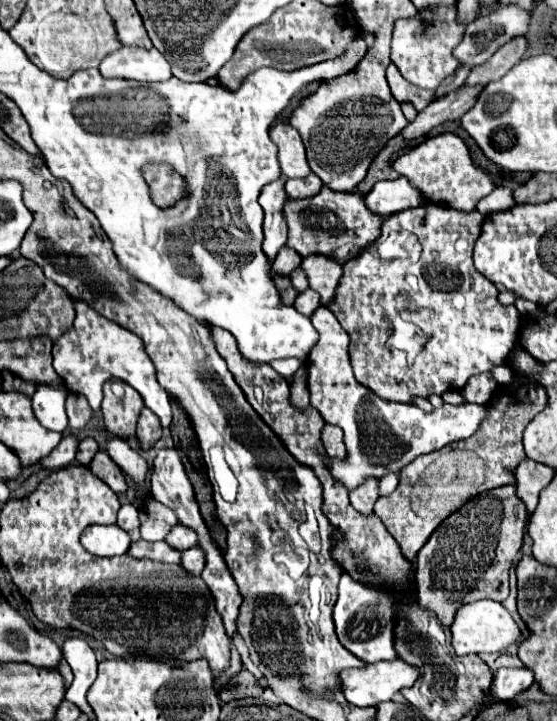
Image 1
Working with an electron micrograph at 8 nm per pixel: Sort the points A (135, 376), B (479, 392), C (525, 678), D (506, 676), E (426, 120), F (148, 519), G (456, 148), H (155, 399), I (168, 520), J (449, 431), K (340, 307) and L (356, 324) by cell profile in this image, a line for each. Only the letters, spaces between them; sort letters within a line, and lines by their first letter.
A H
B
C D
E
F I
G
J
K L

